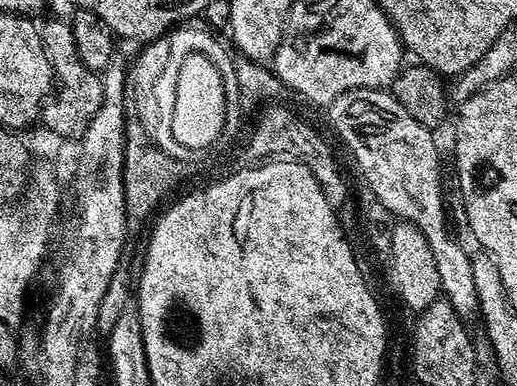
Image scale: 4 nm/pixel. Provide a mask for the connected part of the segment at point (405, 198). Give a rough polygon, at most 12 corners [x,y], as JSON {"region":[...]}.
{"region":[[392,92],[327,107],[372,196],[423,231],[444,300],[480,310],[430,126]]}

